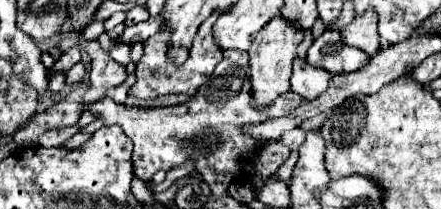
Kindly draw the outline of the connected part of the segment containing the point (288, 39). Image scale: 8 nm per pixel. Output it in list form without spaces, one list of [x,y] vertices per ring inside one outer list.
[[[275,17],[273,21],[269,21],[253,37],[253,45],[249,49],[249,67],[251,67],[249,79],[253,85],[253,105],[257,105],[257,109],[271,105],[275,101],[275,97],[289,91],[291,65],[293,65],[293,59],[297,57],[295,49],[301,41],[303,41],[303,29],[291,25],[283,17]]]

